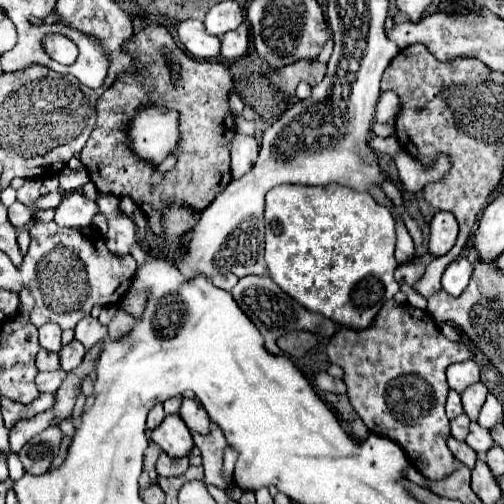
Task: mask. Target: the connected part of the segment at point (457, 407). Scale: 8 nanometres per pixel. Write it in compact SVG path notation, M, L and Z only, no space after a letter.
M449 390L449 398L447 398L447 416L449 420L453 420L455 416L463 414L463 406L461 406L461 396L455 390Z

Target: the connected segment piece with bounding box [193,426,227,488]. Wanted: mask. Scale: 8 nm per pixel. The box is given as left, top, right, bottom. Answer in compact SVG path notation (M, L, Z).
M213 426L209 434L205 434L205 436L193 436L193 438L195 438L195 446L201 450L201 456L203 456L205 484L213 484L213 486L223 486L223 488L227 488L227 484L225 484L223 478L221 478L223 448L227 446L221 428Z

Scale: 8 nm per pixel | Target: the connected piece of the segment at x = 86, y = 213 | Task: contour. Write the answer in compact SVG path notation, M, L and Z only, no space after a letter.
M73 192L67 194L61 202L61 206L55 210L55 222L59 226L67 226L67 228L87 228L93 220L93 216L99 212L97 204L87 200L81 192Z

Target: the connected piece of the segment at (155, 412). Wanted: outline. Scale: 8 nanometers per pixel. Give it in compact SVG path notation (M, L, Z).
M157 404L157 406L155 406L151 412L149 412L149 416L147 416L147 428L149 428L149 430L157 428L157 426L163 422L163 418L165 418L163 404Z

